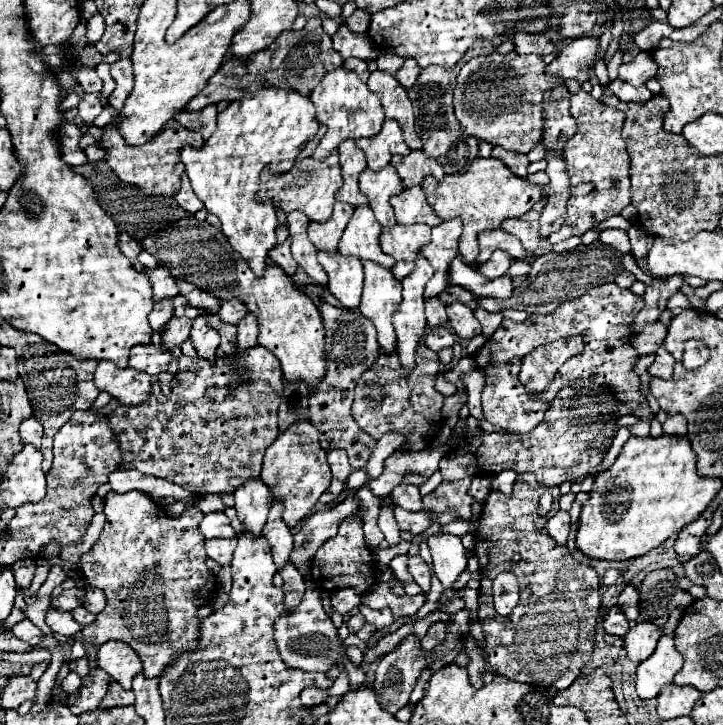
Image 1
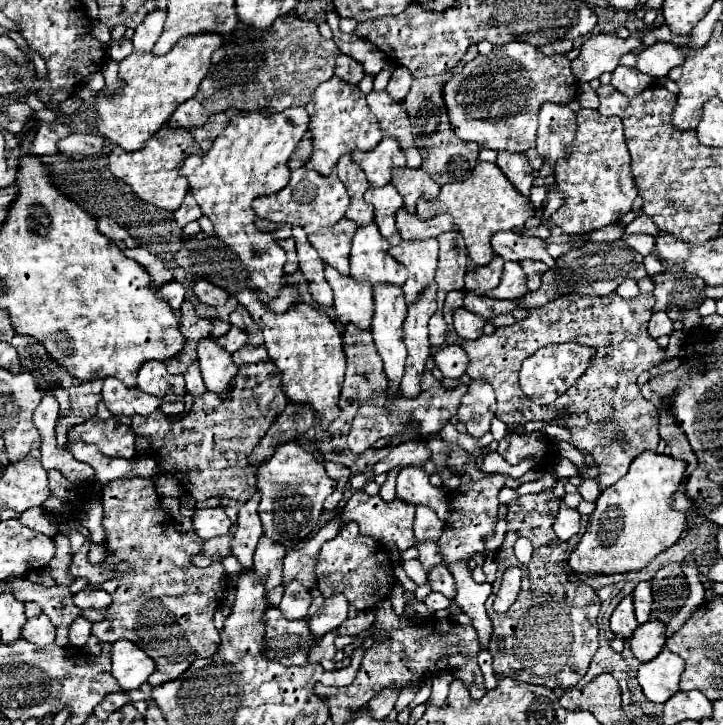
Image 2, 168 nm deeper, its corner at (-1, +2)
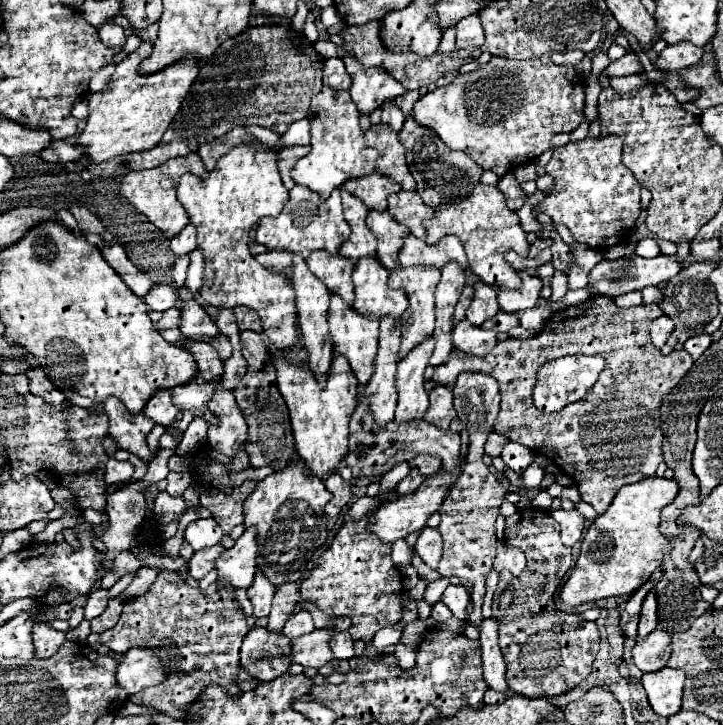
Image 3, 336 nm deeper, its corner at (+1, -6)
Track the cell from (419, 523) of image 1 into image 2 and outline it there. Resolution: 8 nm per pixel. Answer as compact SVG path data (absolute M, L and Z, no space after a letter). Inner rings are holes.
M426 505L416 507L416 519L414 519L414 537L416 541L438 541L440 533L444 529L444 523L438 519L438 515L428 509Z

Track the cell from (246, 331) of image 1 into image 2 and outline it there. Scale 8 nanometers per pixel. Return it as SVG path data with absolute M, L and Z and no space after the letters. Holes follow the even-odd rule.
M232 325L226 335L222 335L222 337L216 339L216 343L218 343L222 349L226 349L228 353L234 353L234 351L238 351L238 349L246 343L246 339L248 339L248 333Z

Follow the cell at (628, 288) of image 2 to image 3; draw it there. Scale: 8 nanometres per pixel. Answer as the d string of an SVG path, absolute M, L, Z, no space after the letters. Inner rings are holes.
M630 291L630 293L626 293L626 295L616 297L614 301L616 301L620 307L634 307L634 305L640 305L640 303L642 303L642 295L640 295L640 291Z

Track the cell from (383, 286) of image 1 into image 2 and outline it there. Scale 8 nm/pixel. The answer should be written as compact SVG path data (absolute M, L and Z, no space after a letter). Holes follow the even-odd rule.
M376 285L374 287L374 319L372 319L372 335L374 335L374 345L378 349L378 355L382 357L384 363L384 375L388 379L388 393L396 395L400 387L400 377L404 375L404 361L406 361L406 349L402 341L402 325L406 317L406 303L404 303L404 293L396 285Z

